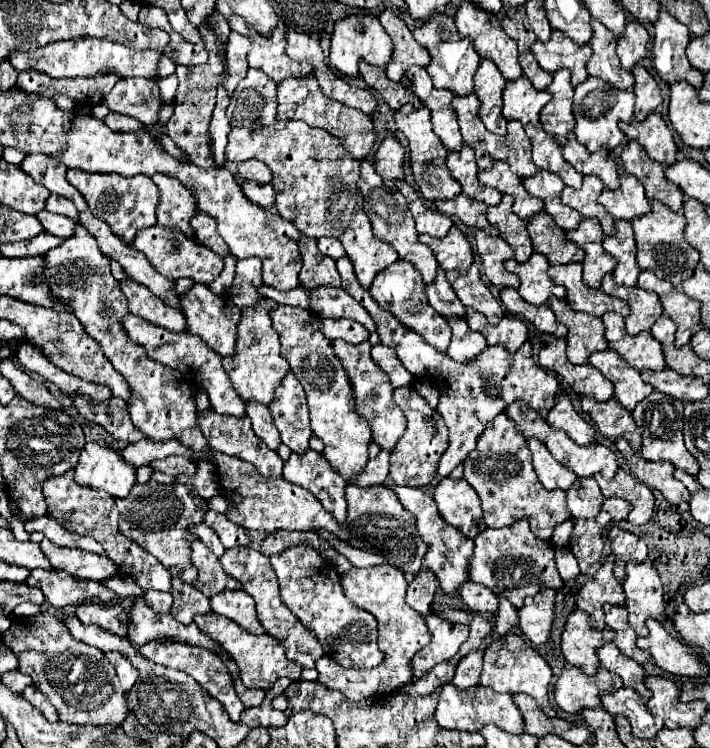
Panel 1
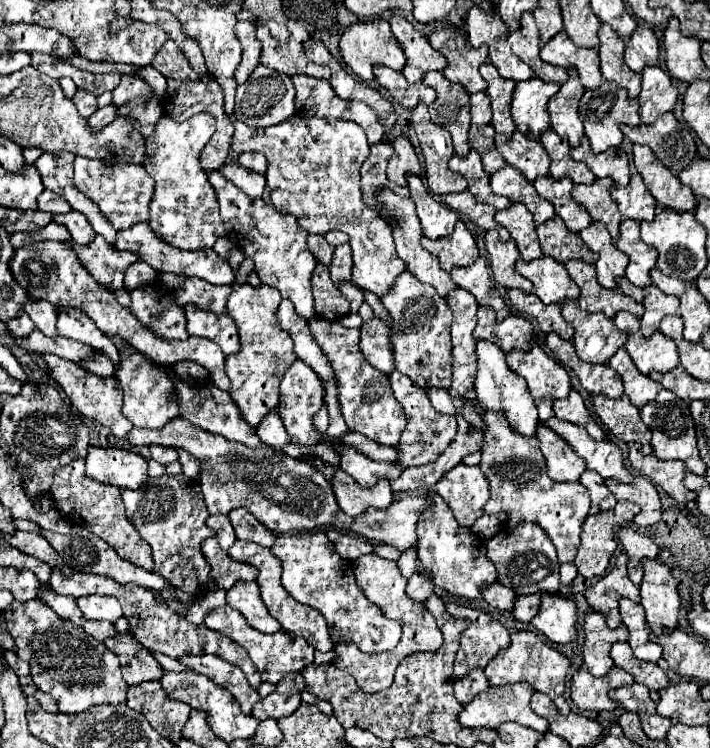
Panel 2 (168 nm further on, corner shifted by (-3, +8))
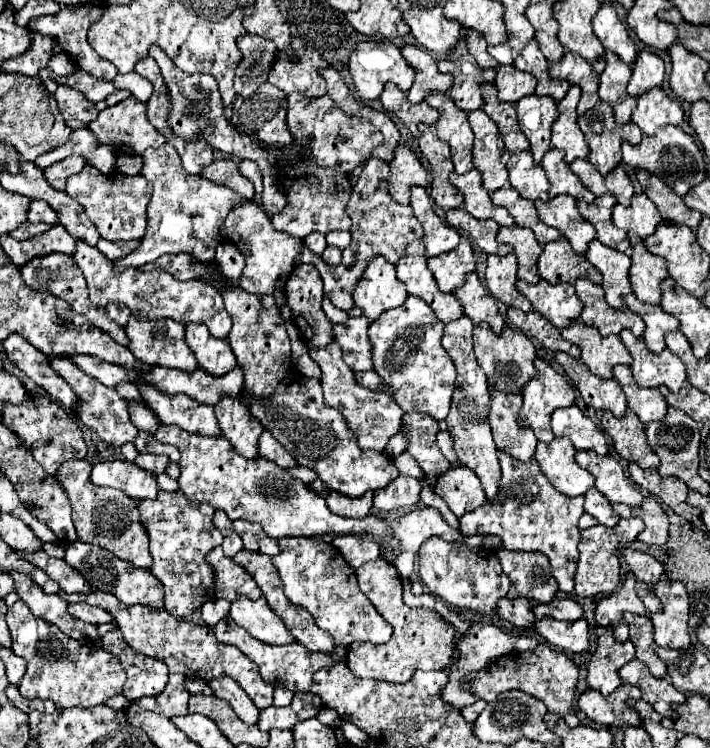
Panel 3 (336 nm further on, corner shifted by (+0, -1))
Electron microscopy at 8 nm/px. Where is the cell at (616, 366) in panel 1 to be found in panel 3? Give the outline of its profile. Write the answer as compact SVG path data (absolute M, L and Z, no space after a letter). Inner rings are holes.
M616 366L614 368L614 378L620 382L626 398L628 398L628 408L638 414L638 418L648 426L648 422L662 420L666 416L668 404L664 396L660 394L658 388L640 388L634 378L630 366Z

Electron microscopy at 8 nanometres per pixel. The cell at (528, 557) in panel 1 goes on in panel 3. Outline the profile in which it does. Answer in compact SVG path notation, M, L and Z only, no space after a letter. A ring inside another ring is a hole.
M502 548L496 556L512 582L508 592L510 598L522 596L536 602L550 602L558 592L550 562L542 552L510 552Z

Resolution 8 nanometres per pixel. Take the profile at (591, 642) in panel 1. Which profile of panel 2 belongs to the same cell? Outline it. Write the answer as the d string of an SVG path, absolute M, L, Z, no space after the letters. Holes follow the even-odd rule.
M589 609L583 623L583 631L583 663L587 665L591 675L603 677L613 667L609 649L615 641L627 641L627 627L619 625L617 629L609 629L605 625L605 615Z

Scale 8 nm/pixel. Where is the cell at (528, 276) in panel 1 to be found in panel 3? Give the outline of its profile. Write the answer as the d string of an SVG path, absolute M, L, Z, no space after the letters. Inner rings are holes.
M518 280L516 288L532 302L536 312L544 314L544 318L560 330L580 318L582 302L576 296L572 284L548 284L546 280L540 280L538 284L528 284Z

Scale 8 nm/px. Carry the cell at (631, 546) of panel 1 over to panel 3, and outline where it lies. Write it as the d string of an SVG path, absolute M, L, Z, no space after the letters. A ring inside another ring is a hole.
M626 548L622 556L628 562L632 574L636 576L636 592L642 598L648 612L662 612L662 604L652 594L652 588L656 586L658 580L664 578L664 566L652 556L638 550L630 550L630 548Z

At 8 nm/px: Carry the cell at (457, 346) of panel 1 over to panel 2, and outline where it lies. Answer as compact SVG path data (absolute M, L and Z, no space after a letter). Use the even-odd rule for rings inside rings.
M475 339L475 355L477 355L477 373L475 373L475 389L477 399L487 411L503 411L515 431L521 435L535 435L535 429L539 425L537 419L537 407L533 405L533 399L529 395L529 389L525 381L513 373L505 363L505 353L497 349L491 341L477 341Z

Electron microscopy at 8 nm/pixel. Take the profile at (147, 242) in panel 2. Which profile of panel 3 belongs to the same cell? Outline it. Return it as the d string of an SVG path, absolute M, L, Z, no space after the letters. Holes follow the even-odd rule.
M100 238L96 248L98 248L106 258L110 258L110 260L120 260L120 258L124 258L126 254L130 254L130 252L136 248L136 240L130 240L130 242L110 242L110 240Z

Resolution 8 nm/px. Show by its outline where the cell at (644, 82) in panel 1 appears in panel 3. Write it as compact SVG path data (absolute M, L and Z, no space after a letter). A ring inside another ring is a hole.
M654 88L638 98L638 106L632 114L632 122L640 126L646 136L656 134L656 130L672 124L680 126L684 122L684 112L680 102L668 98L662 88Z

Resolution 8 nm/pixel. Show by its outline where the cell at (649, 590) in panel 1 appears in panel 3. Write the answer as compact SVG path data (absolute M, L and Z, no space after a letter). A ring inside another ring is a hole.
M664 578L654 586L654 592L664 606L664 612L650 616L654 624L656 644L662 648L686 650L690 646L690 634L688 634L690 600L686 586L682 582Z

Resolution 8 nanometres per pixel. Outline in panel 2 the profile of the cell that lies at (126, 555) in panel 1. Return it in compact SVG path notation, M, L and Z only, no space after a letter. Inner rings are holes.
M83 459L71 461L69 465L57 469L55 481L51 485L51 495L53 495L55 507L59 509L59 513L71 517L75 523L83 525L97 537L105 539L105 543L109 547L113 547L121 559L125 559L141 569L153 571L153 557L149 553L149 543L139 537L137 529L125 517L125 505L121 501L119 489L113 485L105 485L105 483L85 477L85 461Z

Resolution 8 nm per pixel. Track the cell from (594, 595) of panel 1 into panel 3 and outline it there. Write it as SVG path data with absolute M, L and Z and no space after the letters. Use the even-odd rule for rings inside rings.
M628 574L624 584L616 592L602 598L598 602L598 606L596 606L596 622L598 622L598 626L612 628L614 636L620 642L628 640L628 626L626 626L626 622L622 622L622 614L624 612L646 614L646 608L644 608L642 600L638 598L636 590L634 590L634 584L636 584L636 578L632 574Z

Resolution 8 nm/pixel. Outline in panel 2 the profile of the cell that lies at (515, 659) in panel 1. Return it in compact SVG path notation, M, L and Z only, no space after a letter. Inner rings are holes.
M515 631L515 633L511 633L509 647L501 649L501 653L497 653L497 657L493 657L487 663L485 677L489 679L491 685L509 685L509 683L517 683L517 681L527 681L535 691L545 693L563 715L567 715L571 711L565 701L567 667L569 667L569 659L565 655L561 655L559 651L551 649L539 635L529 633L529 631Z

